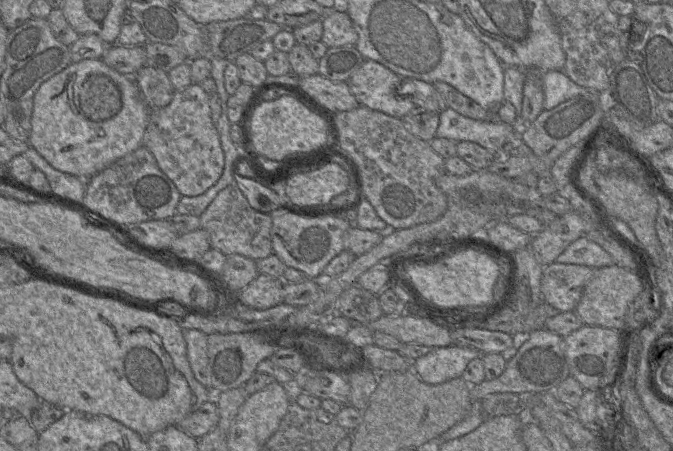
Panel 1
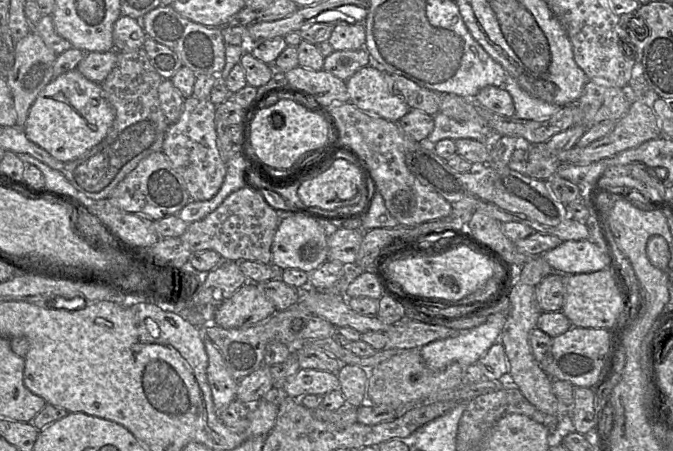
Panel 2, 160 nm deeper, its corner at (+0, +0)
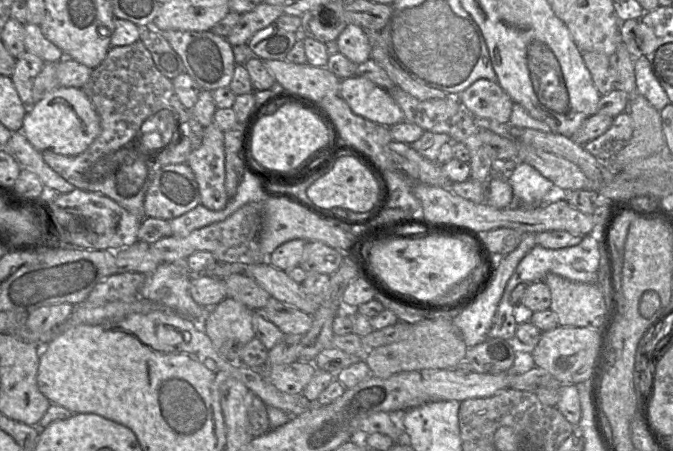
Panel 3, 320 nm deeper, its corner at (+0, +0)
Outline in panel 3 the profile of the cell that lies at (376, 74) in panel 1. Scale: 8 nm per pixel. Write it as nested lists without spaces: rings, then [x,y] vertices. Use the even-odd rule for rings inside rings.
[[[364,77],[342,79],[339,95],[356,115],[375,123],[390,127],[405,121],[402,109],[389,92]]]

